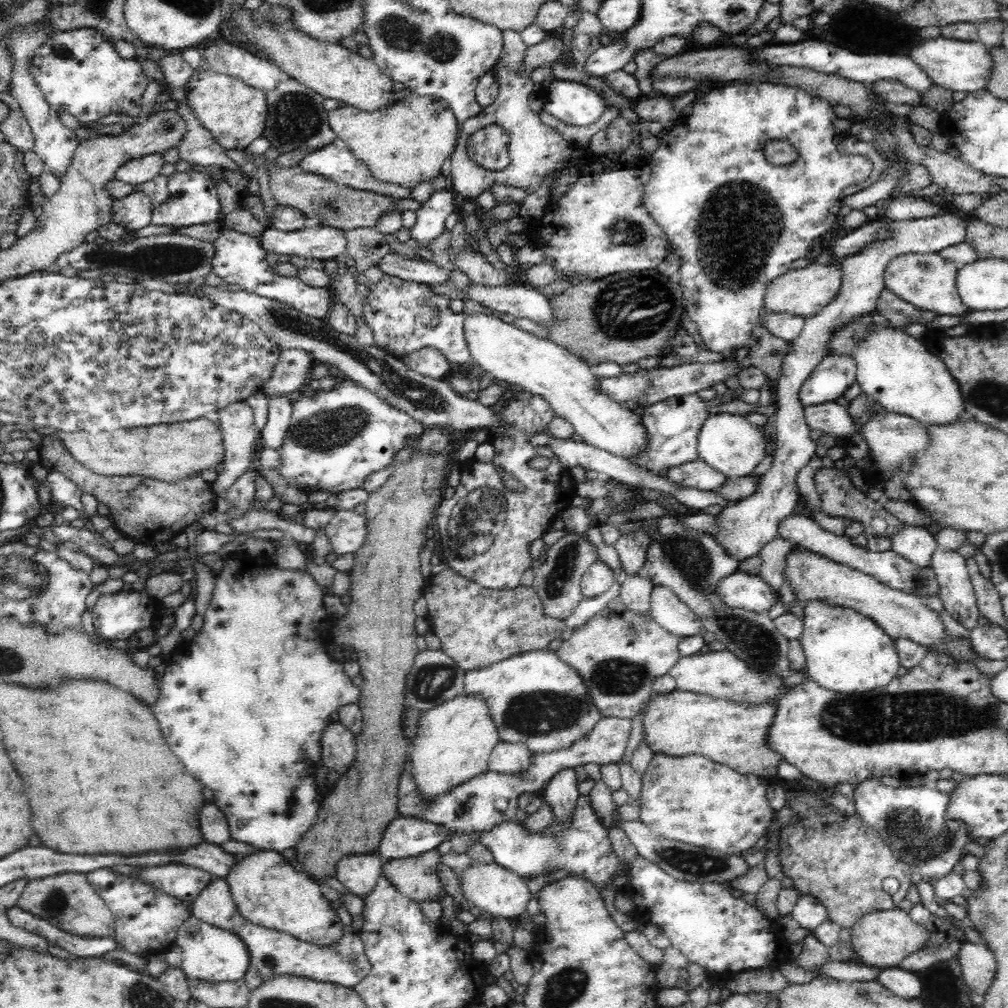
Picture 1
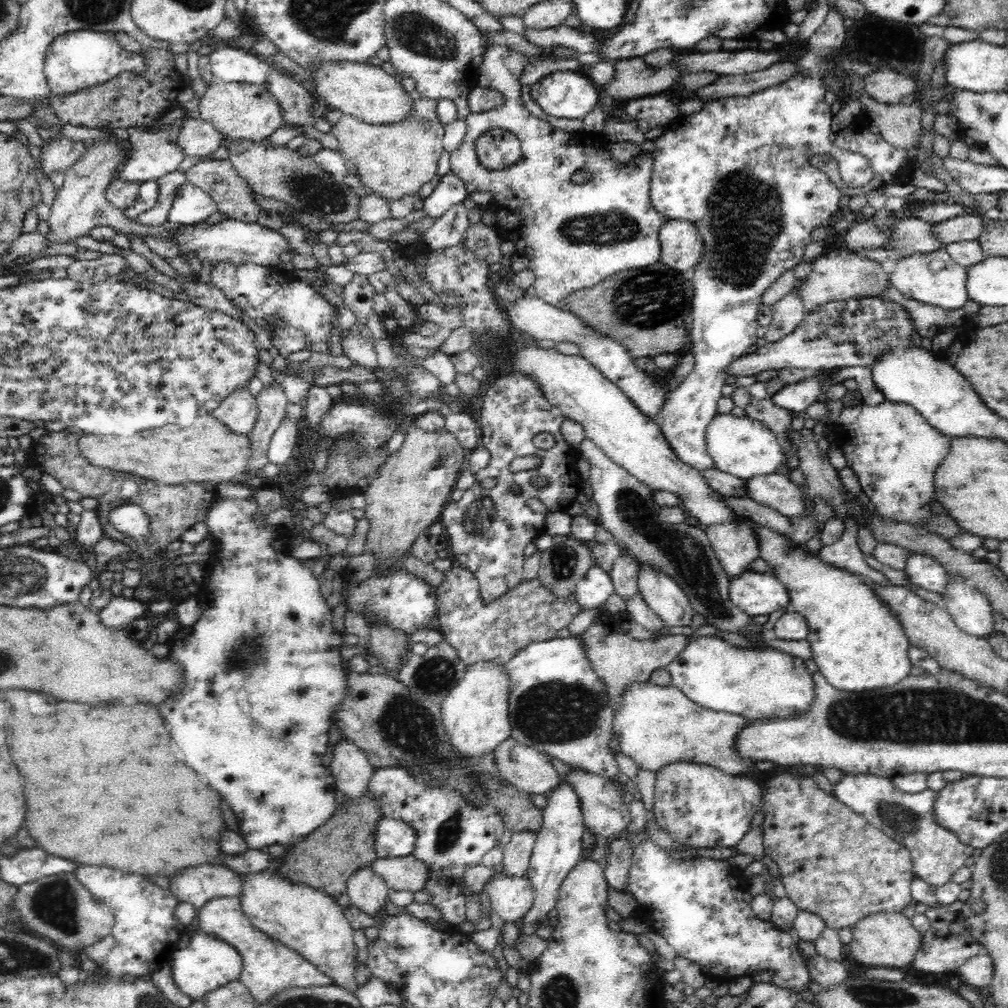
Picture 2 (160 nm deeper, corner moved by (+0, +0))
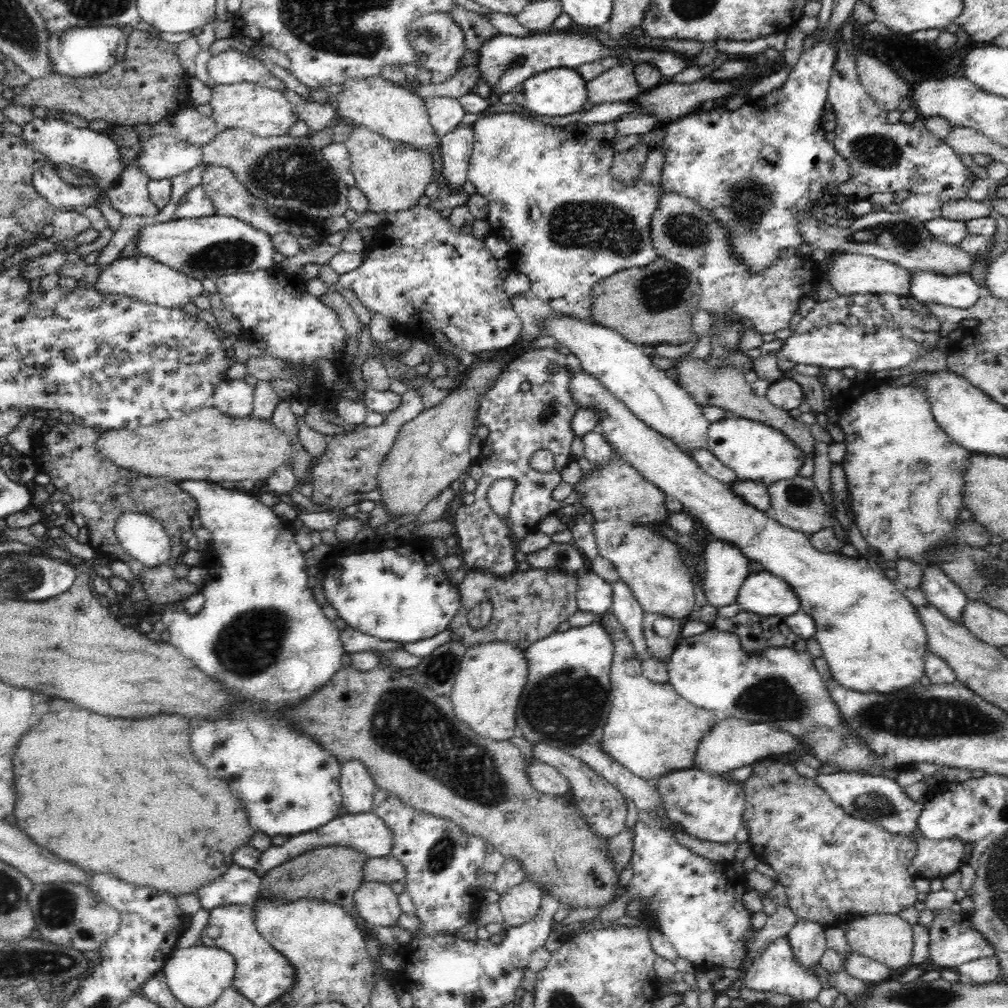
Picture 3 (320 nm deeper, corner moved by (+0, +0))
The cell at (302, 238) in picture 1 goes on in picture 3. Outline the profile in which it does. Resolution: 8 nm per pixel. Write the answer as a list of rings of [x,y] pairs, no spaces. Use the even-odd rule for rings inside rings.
[[[207,216],[204,218],[178,219],[165,223],[149,224],[135,236],[137,252],[140,255],[149,256],[182,274],[191,275],[194,278],[215,279],[219,275],[238,274],[242,271],[255,271],[268,269],[275,266],[272,255],[275,253],[273,241],[270,235],[252,228],[249,224],[231,216]]]

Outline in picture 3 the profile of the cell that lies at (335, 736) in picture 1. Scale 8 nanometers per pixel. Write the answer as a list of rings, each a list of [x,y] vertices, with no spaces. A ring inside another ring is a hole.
[[[350,760],[339,766],[339,785],[343,806],[351,814],[368,813],[372,810],[375,782],[362,762]]]

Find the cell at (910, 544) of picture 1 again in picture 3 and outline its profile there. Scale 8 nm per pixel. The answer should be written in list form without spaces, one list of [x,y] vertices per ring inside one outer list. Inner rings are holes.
[[[938,566],[922,570],[921,590],[928,604],[937,607],[946,618],[961,623],[961,611],[966,606],[966,594]]]

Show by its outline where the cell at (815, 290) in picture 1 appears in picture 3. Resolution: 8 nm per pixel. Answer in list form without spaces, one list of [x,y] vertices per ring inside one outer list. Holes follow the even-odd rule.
[[[842,253],[842,256],[834,258],[828,280],[830,280],[834,292],[838,292],[839,295],[890,293],[908,296],[910,295],[909,279],[911,272],[911,270],[902,268],[897,264],[871,256]]]

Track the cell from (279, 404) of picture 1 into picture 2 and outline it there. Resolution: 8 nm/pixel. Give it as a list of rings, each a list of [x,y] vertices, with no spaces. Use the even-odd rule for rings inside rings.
[[[288,415],[282,418],[278,424],[276,432],[272,434],[269,449],[267,450],[267,459],[272,464],[285,466],[288,460],[294,454],[298,442],[298,420],[292,420]]]

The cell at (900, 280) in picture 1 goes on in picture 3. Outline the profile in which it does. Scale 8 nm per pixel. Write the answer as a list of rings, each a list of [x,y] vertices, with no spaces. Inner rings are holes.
[[[912,271],[910,296],[925,304],[970,308],[983,295],[982,288],[965,272]]]

